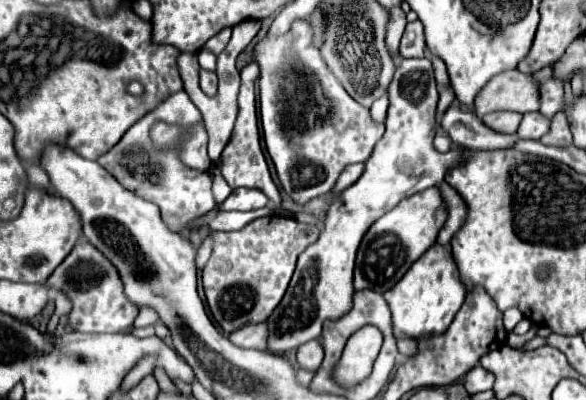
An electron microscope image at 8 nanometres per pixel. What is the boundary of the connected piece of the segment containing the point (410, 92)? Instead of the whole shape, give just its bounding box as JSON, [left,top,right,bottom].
[269,58,463,352]

